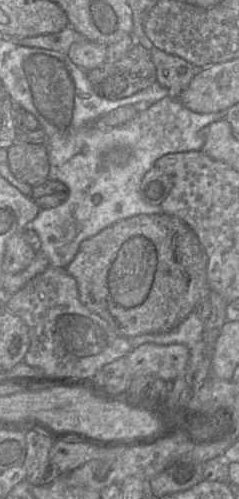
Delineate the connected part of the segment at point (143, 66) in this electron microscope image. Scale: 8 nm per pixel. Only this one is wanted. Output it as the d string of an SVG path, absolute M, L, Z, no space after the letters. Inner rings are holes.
M141 44L133 45L119 60L105 61L97 68L86 71L86 75L93 90L110 100L129 97L157 82L156 68L150 53Z

